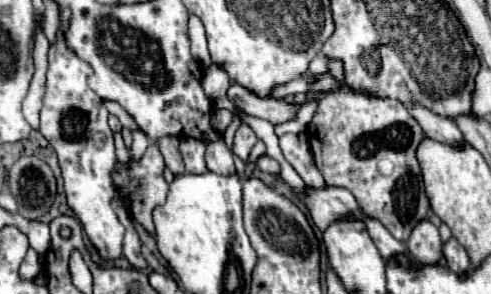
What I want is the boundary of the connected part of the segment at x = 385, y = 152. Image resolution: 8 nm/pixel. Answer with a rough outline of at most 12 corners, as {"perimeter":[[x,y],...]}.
{"perimeter":[[338,92],[306,128],[330,186],[396,240],[428,212],[402,102]]}

